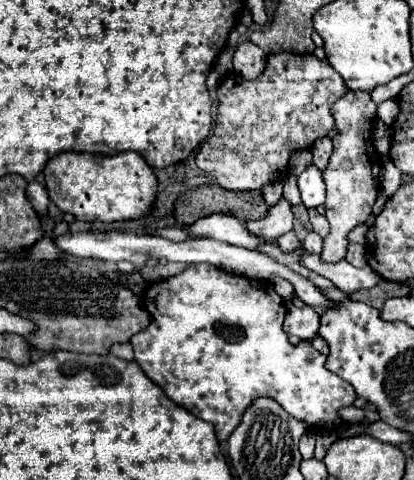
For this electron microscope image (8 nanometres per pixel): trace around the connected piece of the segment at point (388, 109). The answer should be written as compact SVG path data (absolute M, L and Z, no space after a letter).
M384 100L378 104L378 118L380 120L396 120L398 116L398 102L396 100Z

